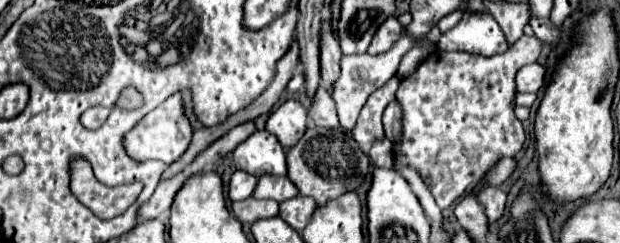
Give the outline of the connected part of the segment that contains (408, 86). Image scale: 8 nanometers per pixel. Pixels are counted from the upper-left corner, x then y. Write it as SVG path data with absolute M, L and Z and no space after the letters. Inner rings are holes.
M522 37L506 53L494 57L464 51L434 51L420 63L416 73L402 79L396 91L396 101L404 109L404 133L396 153L404 163L410 163L422 173L422 179L430 187L440 209L450 207L458 197L466 195L468 189L476 187L500 157L514 157L522 149L526 136L522 123L514 115L514 107L510 107L510 99L514 99L516 93L514 77L518 69L526 63L534 63L540 49L542 41L538 37Z

